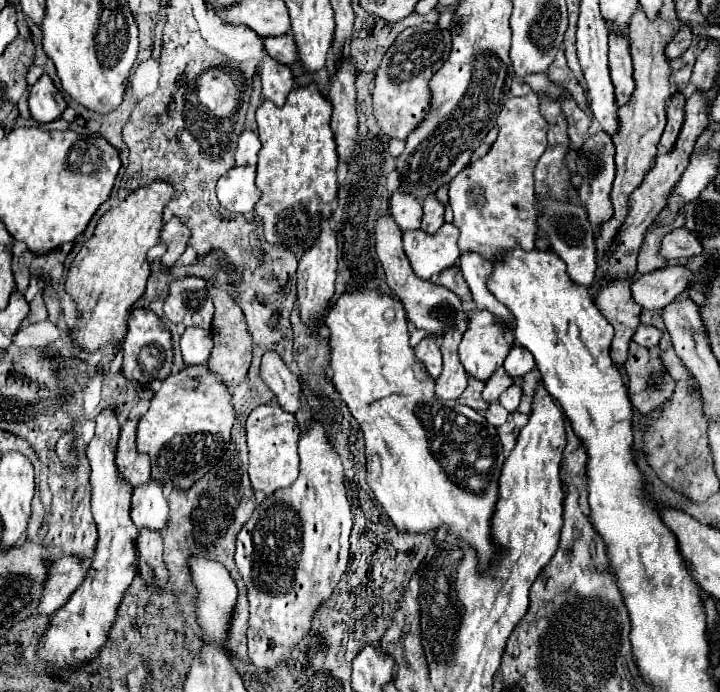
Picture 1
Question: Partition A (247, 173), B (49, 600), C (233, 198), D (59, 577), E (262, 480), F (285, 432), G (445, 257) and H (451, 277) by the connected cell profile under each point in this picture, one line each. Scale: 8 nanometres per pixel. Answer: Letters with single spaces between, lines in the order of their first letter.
A C
B D
E F
G
H

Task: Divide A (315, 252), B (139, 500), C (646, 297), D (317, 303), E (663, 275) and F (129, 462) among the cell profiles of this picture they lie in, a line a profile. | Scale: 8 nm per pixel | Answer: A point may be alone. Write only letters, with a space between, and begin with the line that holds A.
A D
B
C E
F

